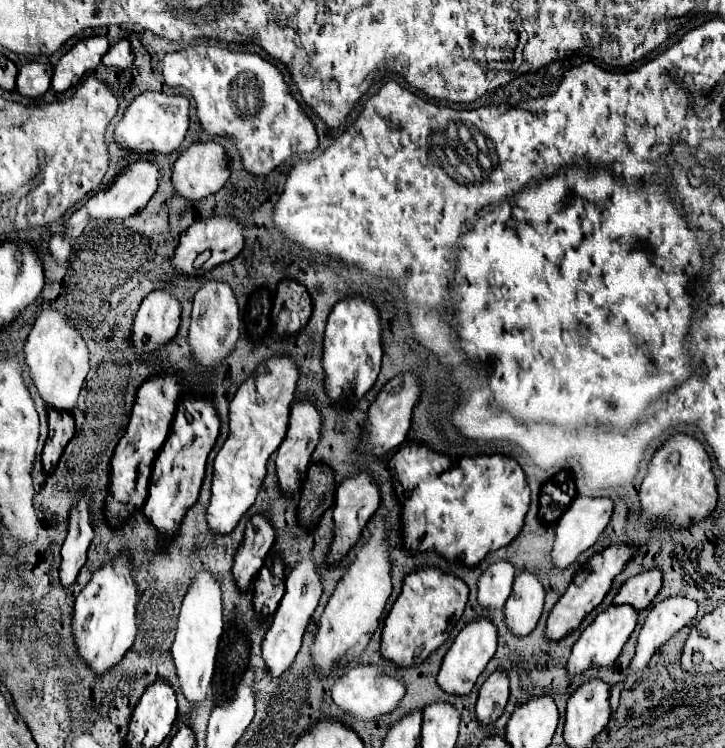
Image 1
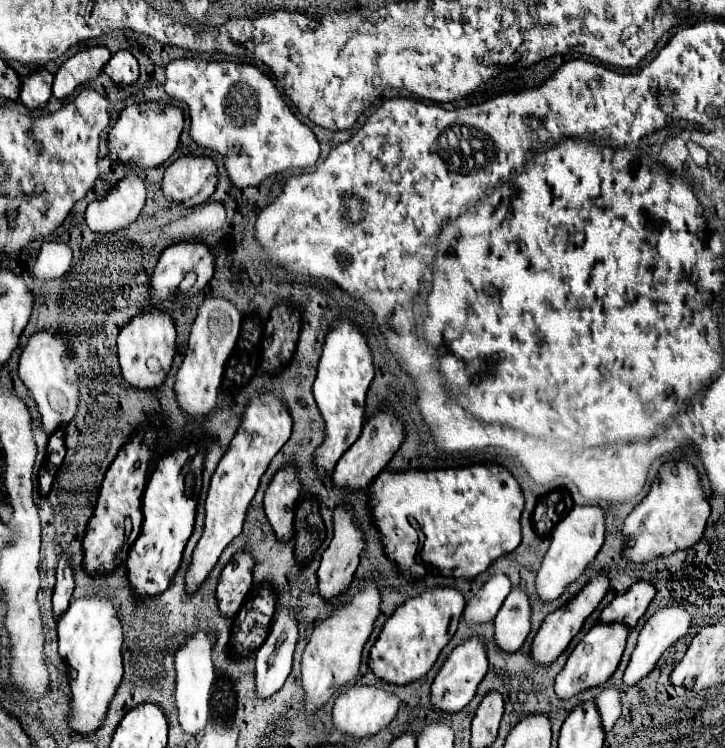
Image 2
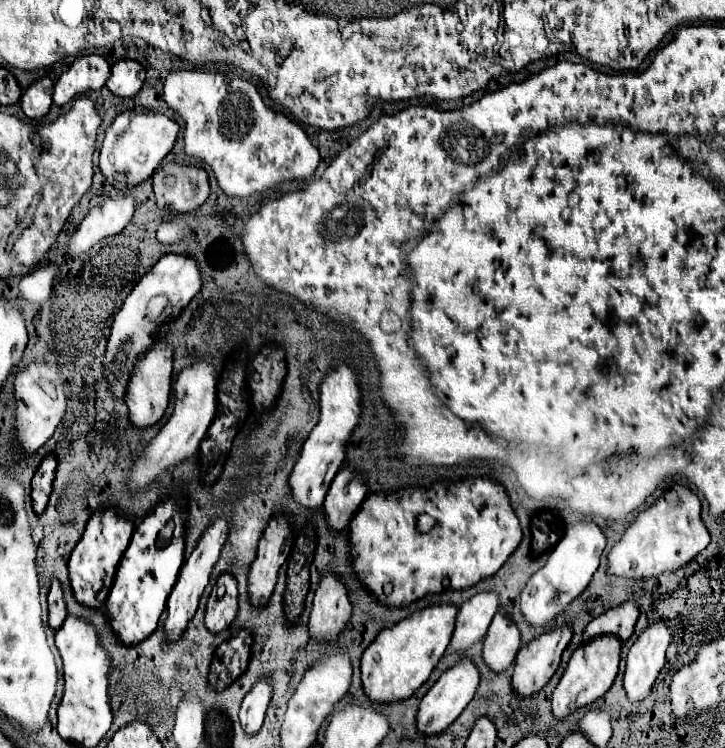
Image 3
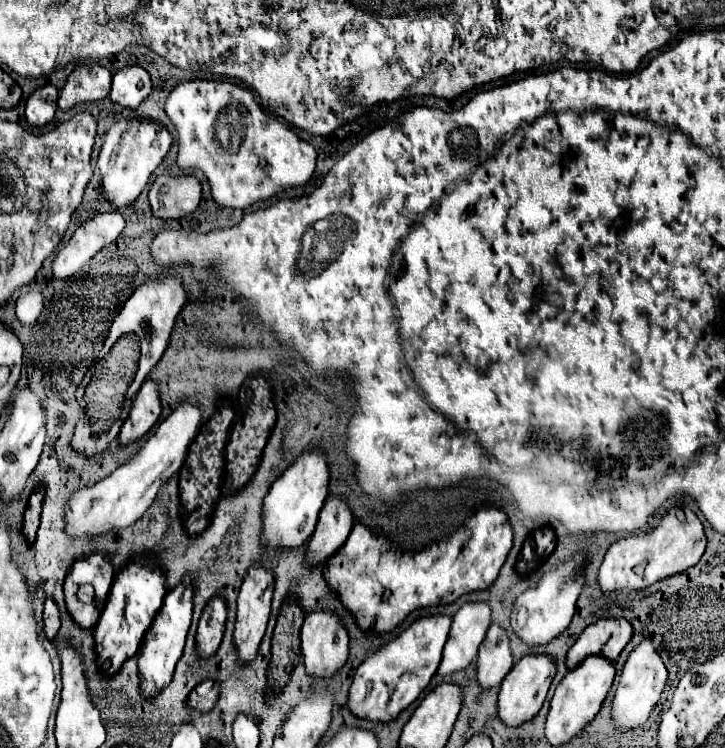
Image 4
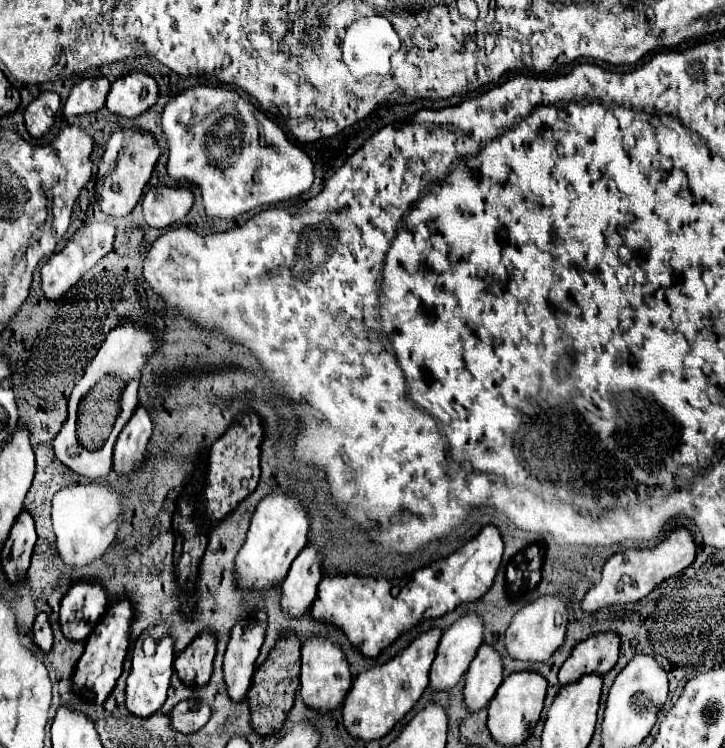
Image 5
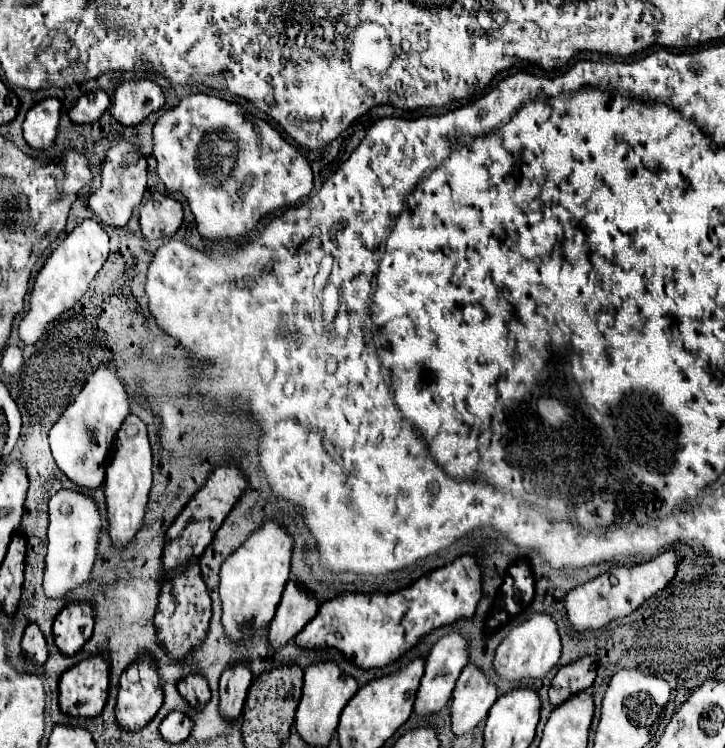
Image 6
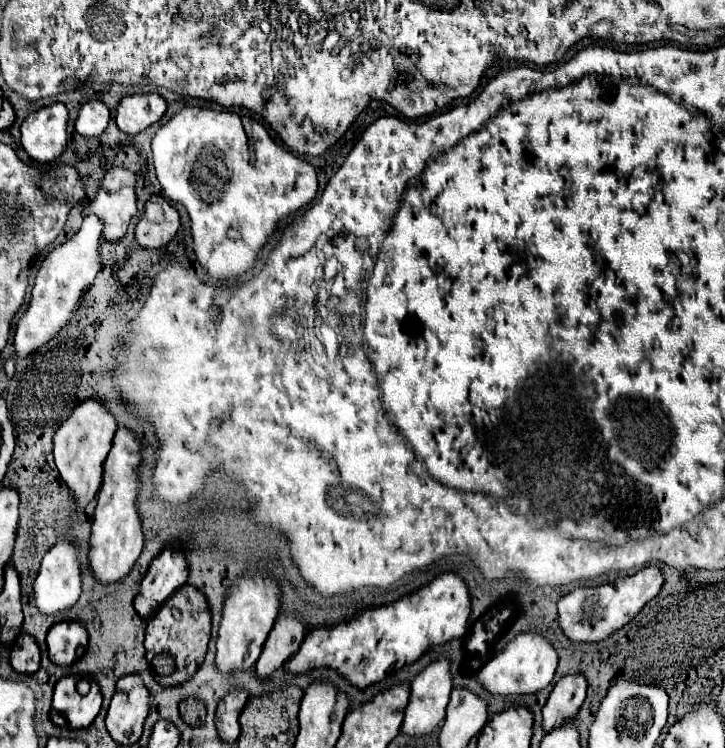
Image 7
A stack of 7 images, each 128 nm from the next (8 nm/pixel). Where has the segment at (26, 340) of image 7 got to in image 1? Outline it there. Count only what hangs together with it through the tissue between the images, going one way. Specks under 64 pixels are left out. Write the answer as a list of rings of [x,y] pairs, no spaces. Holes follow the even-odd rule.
[[[134,160],[126,166],[126,170],[104,190],[96,192],[94,196],[90,196],[84,204],[84,208],[88,210],[88,214],[92,218],[126,218],[126,216],[132,216],[136,214],[138,210],[142,210],[148,200],[154,196],[154,192],[158,190],[158,178],[160,178],[160,172],[158,172],[158,166],[150,160]]]

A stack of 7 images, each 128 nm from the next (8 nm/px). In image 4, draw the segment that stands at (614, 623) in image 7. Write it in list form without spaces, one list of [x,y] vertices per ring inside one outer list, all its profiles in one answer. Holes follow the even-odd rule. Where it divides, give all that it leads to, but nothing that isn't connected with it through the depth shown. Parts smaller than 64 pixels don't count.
[[[682,504],[682,510],[684,510],[684,520],[678,520],[674,510],[670,508],[650,532],[638,534],[636,538],[626,536],[608,548],[604,562],[600,566],[600,574],[598,574],[598,582],[604,592],[612,592],[620,588],[642,590],[662,578],[680,574],[686,568],[700,562],[706,550],[704,526],[686,504]]]

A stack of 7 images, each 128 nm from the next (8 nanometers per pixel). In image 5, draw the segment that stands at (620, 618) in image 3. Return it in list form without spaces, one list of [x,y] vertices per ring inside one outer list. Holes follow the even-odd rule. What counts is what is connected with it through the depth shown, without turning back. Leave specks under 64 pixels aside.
[[[614,630],[598,632],[582,642],[578,642],[570,654],[570,658],[562,664],[558,680],[560,684],[576,682],[580,676],[588,672],[606,674],[614,668],[620,656],[620,636]]]

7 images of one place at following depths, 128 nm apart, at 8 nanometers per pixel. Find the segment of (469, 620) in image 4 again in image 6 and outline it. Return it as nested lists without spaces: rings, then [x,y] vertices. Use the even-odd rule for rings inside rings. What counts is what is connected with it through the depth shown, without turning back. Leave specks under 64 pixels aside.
[[[452,632],[452,634],[446,634],[444,638],[440,638],[434,648],[430,650],[428,658],[426,658],[426,668],[424,668],[424,676],[420,680],[420,688],[416,692],[416,702],[414,702],[414,710],[418,714],[428,714],[428,712],[438,712],[450,698],[452,690],[454,690],[454,684],[464,668],[464,664],[470,662],[468,658],[468,650],[470,650],[470,644],[468,640],[460,634],[460,632]]]

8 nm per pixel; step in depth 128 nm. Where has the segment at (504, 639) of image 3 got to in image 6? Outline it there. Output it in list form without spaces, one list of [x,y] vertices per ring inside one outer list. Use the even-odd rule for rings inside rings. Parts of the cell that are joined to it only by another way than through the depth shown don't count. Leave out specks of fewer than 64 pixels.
[[[468,664],[452,692],[452,730],[470,732],[486,716],[498,698],[496,684],[476,664]]]

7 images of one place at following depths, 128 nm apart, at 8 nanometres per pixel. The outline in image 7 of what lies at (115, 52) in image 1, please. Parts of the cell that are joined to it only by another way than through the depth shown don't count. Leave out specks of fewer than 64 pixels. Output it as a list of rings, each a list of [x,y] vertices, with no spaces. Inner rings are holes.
[[[158,92],[132,94],[120,100],[116,124],[126,134],[138,134],[158,122],[166,112],[166,100]]]

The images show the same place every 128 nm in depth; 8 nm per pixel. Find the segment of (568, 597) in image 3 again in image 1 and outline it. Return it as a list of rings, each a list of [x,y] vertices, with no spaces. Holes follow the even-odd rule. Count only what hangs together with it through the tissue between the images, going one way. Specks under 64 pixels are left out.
[[[576,496],[564,516],[556,526],[556,542],[552,548],[552,560],[558,560],[560,568],[568,568],[584,550],[596,544],[602,530],[608,526],[610,516],[614,512],[614,502],[610,498],[592,498],[592,496]]]

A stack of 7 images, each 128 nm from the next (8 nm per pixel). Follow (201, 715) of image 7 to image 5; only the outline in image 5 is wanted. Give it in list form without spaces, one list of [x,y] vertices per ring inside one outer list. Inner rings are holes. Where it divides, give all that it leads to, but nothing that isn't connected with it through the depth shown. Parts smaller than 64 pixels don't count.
[[[202,632],[194,642],[178,654],[174,668],[184,684],[200,686],[210,680],[212,660],[216,654],[216,636],[212,632]]]

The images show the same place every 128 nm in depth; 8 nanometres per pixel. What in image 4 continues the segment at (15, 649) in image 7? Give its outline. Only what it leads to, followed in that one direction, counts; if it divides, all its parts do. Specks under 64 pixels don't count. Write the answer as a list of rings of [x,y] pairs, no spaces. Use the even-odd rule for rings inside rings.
[[[46,598],[46,604],[44,604],[44,632],[46,632],[48,640],[56,638],[58,628],[60,628],[58,606],[56,606],[56,602],[52,598]]]

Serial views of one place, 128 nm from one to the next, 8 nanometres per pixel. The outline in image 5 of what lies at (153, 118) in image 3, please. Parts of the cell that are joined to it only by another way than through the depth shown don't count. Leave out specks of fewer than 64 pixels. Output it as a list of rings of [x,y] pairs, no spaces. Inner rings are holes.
[[[116,130],[104,146],[102,164],[98,168],[96,194],[98,194],[100,210],[110,216],[130,214],[132,208],[138,204],[160,154],[162,150],[152,134],[142,132],[142,130]]]

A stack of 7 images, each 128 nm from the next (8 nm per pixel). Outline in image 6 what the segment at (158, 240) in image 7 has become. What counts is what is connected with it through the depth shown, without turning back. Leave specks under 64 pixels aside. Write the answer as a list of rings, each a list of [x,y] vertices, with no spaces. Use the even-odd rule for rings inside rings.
[[[152,192],[152,196],[140,206],[140,228],[148,240],[172,236],[180,228],[182,218],[182,204],[162,192]]]

